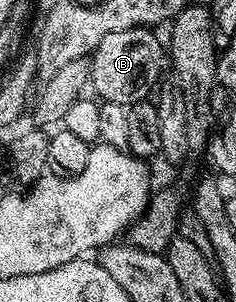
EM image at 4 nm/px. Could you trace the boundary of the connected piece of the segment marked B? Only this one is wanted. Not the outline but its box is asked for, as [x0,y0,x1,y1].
[89,26,164,108]

